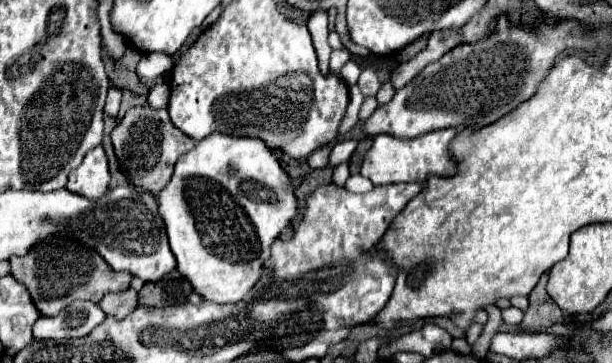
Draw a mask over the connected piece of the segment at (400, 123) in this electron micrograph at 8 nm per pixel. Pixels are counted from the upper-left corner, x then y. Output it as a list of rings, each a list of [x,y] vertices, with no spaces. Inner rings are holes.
[[[500,19],[492,37],[474,45],[460,45],[448,51],[442,59],[424,67],[408,85],[398,89],[388,105],[382,105],[364,121],[362,131],[368,135],[388,133],[402,139],[412,139],[422,133],[446,127],[482,127],[492,121],[468,121],[482,113],[494,119],[516,109],[518,103],[534,95],[536,85],[548,73],[548,67],[556,61],[558,53],[566,49],[594,49],[594,41],[584,39],[584,31],[576,21],[560,21],[556,25],[544,25],[536,31],[512,27],[506,19]]]

